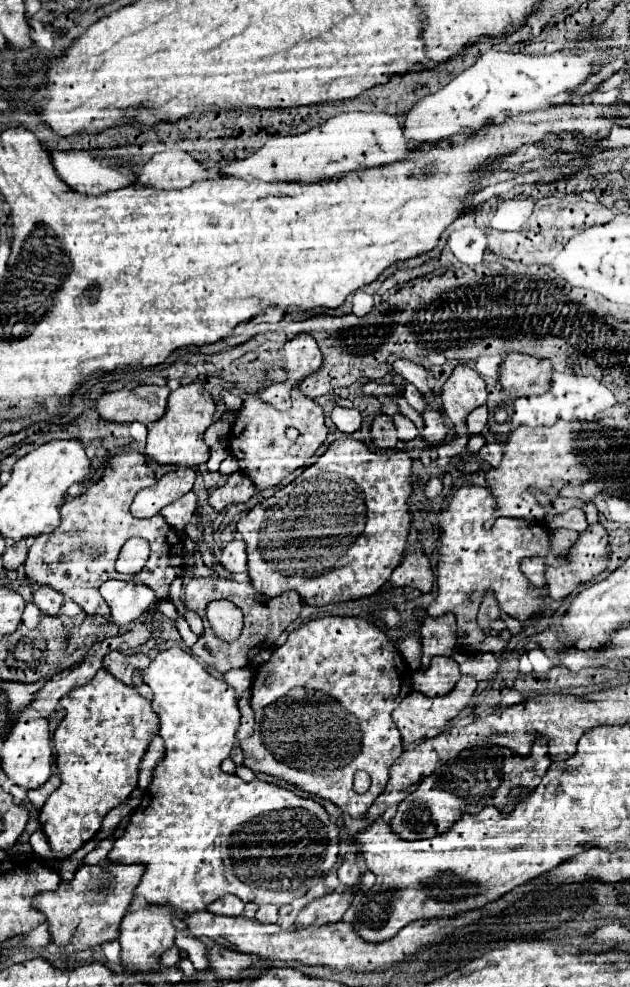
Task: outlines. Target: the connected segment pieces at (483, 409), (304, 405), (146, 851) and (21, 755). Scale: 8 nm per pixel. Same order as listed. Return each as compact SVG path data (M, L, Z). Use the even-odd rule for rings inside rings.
M481 405L481 407L473 409L473 413L469 413L469 417L467 417L467 421L465 421L469 433L471 433L471 435L481 433L481 431L485 429L485 425L487 425L487 417L489 417L487 405Z
M297 387L293 389L293 407L289 411L277 411L271 405L263 403L255 395L247 395L243 409L237 413L229 433L229 451L239 461L241 471L255 483L257 491L279 485L291 471L303 467L305 461L319 449L327 439L325 415L323 409L305 397ZM287 427L299 429L299 439L289 441L285 437Z
M177 647L159 651L159 655L151 661L151 665L143 671L143 679L153 689L153 701L151 703L153 703L153 711L159 715L159 735L165 741L165 759L155 769L153 783L149 785L147 795L145 795L147 799L143 799L143 803L137 807L137 811L133 813L123 837L119 837L115 841L115 845L109 853L109 859L115 861L115 863L145 863L147 869L143 873L143 879L141 879L139 887L135 889L135 897L143 897L147 903L173 905L173 907L189 911L189 913L205 909L211 901L215 901L217 897L223 897L227 893L233 893L233 895L241 897L243 903L251 901L251 903L257 903L257 905L261 905L261 903L287 905L295 897L303 897L337 863L337 857L339 857L339 825L333 823L327 809L321 803L313 801L313 799L305 799L301 795L295 795L293 791L289 791L285 787L279 787L275 783L265 783L261 779L253 779L253 781L247 783L247 781L239 779L237 775L221 771L223 759L229 757L229 753L231 753L231 749L237 741L237 729L239 729L239 723L241 723L241 713L239 713L239 707L237 707L237 695L235 695L233 687L229 687L223 679L213 677L187 651L177 649Z
M19 717L1 747L1 767L5 775L19 787L35 789L41 787L51 777L53 765L53 749L49 739L49 723L47 719L23 719Z

